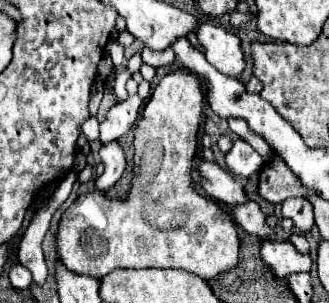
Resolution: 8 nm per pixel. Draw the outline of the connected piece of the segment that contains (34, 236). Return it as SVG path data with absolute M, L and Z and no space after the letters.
M70 171L66 175L66 179L60 183L60 187L50 195L48 203L42 209L38 209L38 213L34 215L32 223L28 225L28 229L20 241L18 257L20 257L22 265L32 273L32 279L38 285L42 285L46 281L46 275L48 275L48 267L46 267L44 255L42 255L42 239L50 227L52 215L68 199L74 181L76 181L76 171Z

